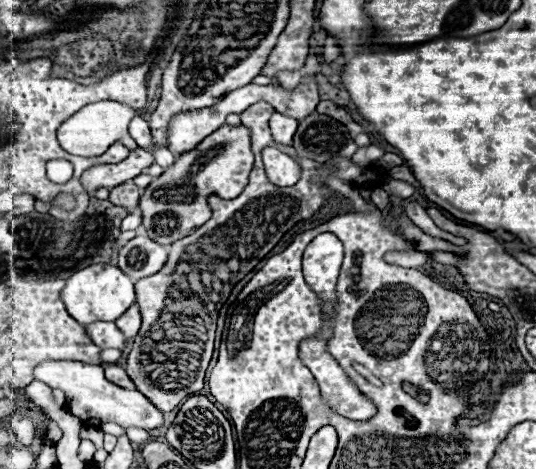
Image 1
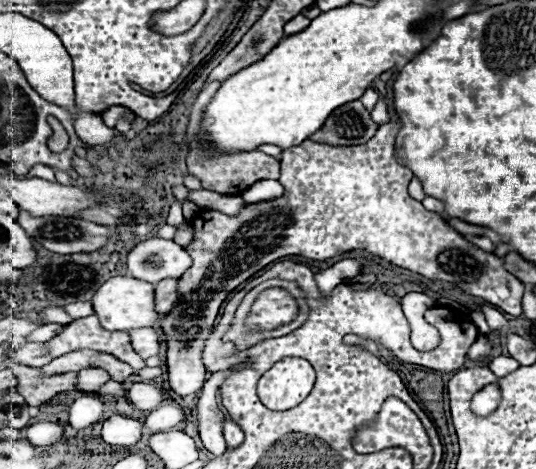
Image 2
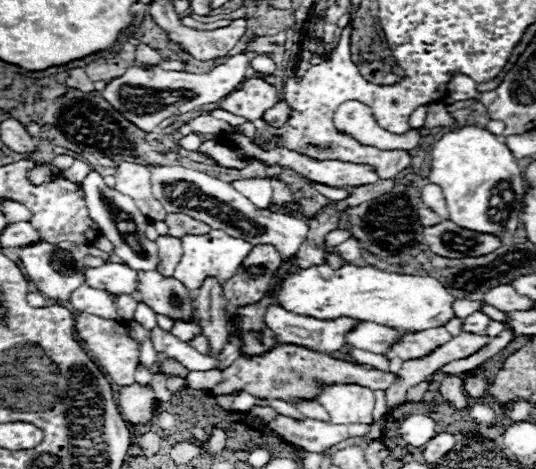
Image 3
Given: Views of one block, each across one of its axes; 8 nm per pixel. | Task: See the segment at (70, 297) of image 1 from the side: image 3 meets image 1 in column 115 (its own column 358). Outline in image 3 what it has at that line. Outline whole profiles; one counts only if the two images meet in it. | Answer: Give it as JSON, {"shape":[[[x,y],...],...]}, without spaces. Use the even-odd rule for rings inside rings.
{"shape":[[[320,264],[290,272],[284,276],[278,292],[278,304],[284,310],[296,312],[300,316],[312,316],[318,320],[352,318],[408,332],[422,332],[428,328],[444,326],[444,322],[454,318],[452,302],[454,298],[446,292],[446,288],[430,276],[396,274],[354,264],[342,264],[340,268]]]}

